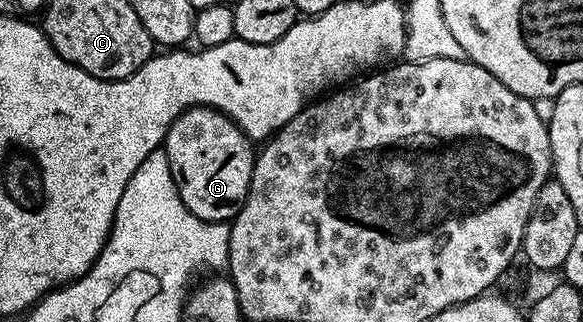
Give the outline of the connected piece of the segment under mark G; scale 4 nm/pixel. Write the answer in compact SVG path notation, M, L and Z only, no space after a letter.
M193 106L169 128L165 139L165 157L169 160L173 180L179 189L181 200L203 222L225 222L230 223L235 214L242 208L247 199L249 184L255 167L255 156L257 153L252 139L244 134L240 126L232 118L222 114L220 110L213 110L210 106Z

